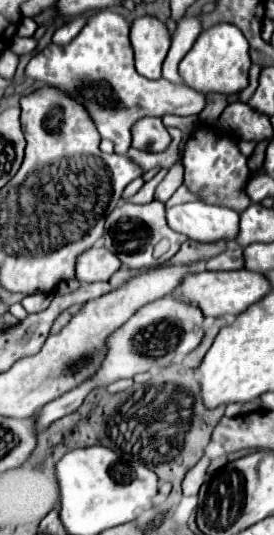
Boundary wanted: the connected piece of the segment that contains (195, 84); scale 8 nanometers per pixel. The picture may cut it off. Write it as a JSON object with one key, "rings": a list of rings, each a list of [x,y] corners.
{"rings":[[[219,24],[211,30],[205,30],[199,34],[193,48],[185,54],[185,58],[179,62],[179,76],[183,82],[187,82],[189,88],[201,92],[201,94],[237,94],[247,88],[249,84],[249,44],[243,32],[239,32],[237,26],[231,24]]]}

